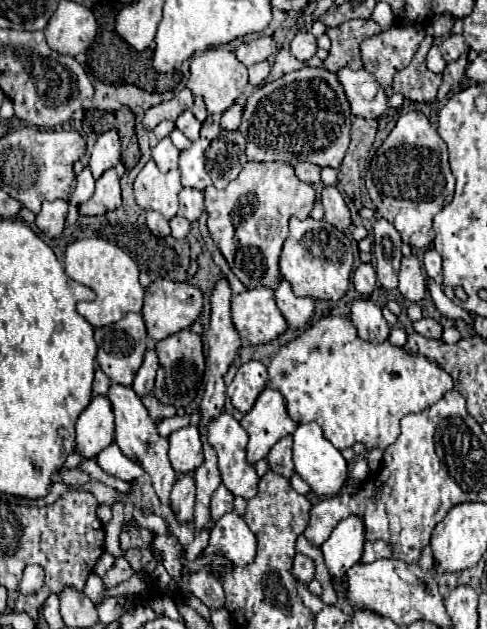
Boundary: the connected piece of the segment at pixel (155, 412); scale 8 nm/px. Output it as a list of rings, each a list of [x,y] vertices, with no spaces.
[[[149,394],[149,396],[143,398],[143,406],[147,408],[147,412],[149,412],[149,416],[151,416],[151,420],[155,424],[159,424],[163,418],[171,418],[175,414],[175,408],[173,406],[161,404],[153,394]]]

